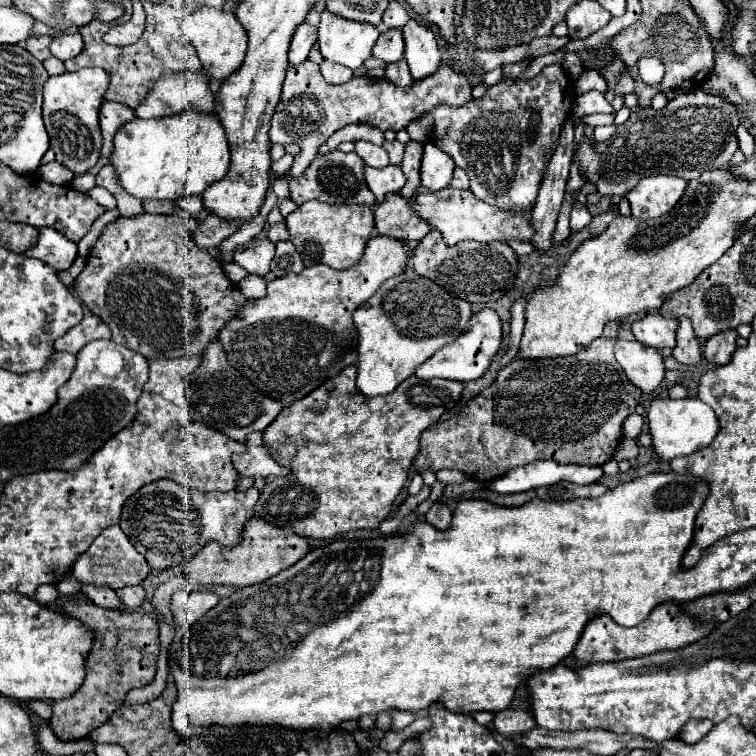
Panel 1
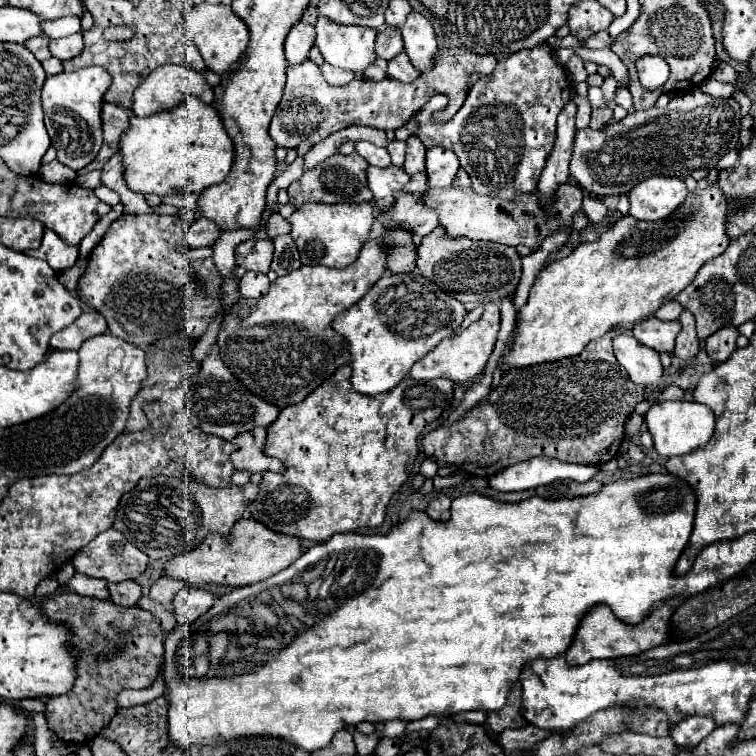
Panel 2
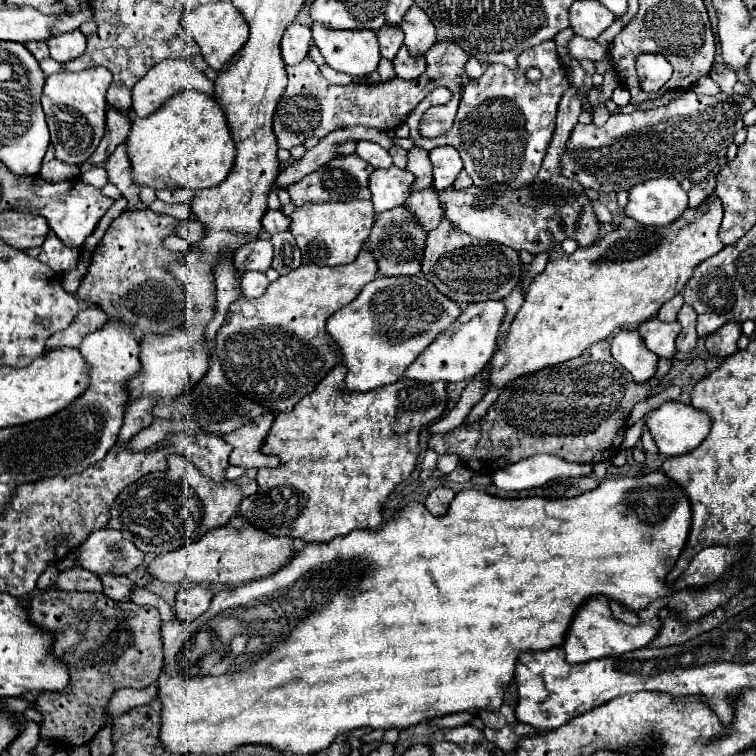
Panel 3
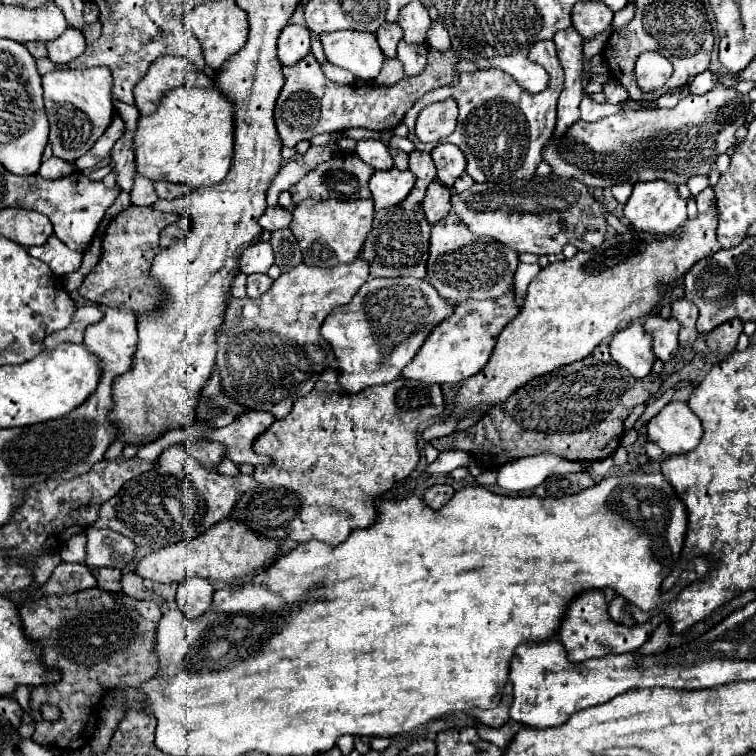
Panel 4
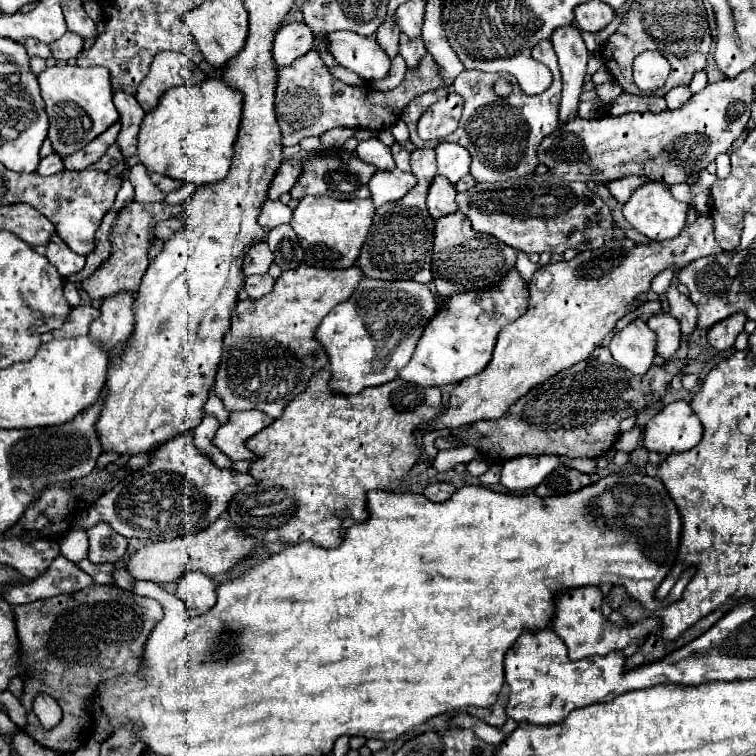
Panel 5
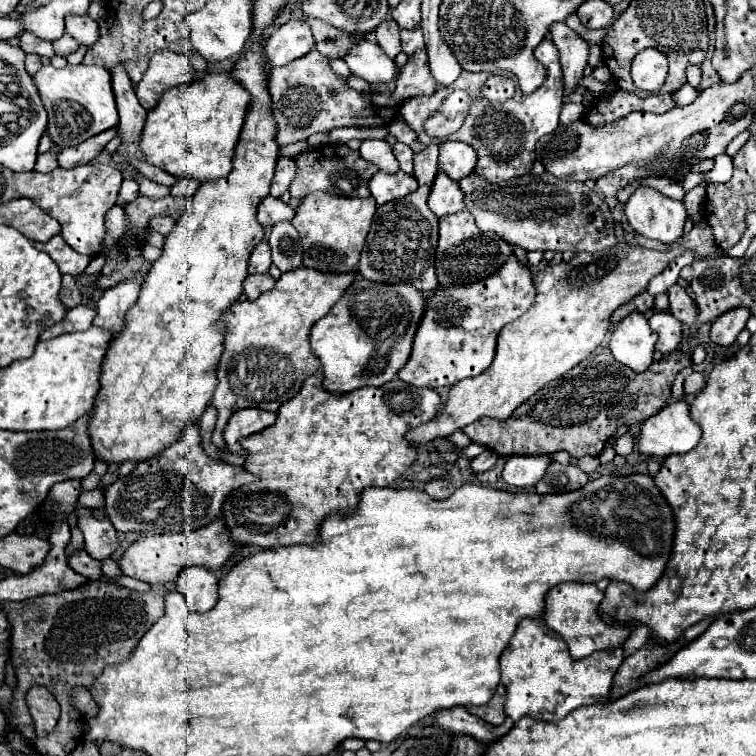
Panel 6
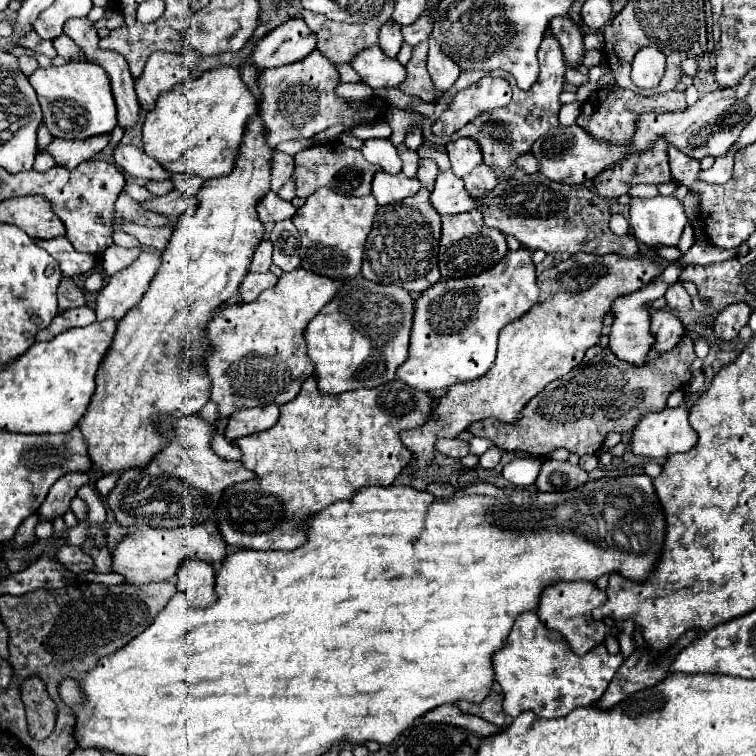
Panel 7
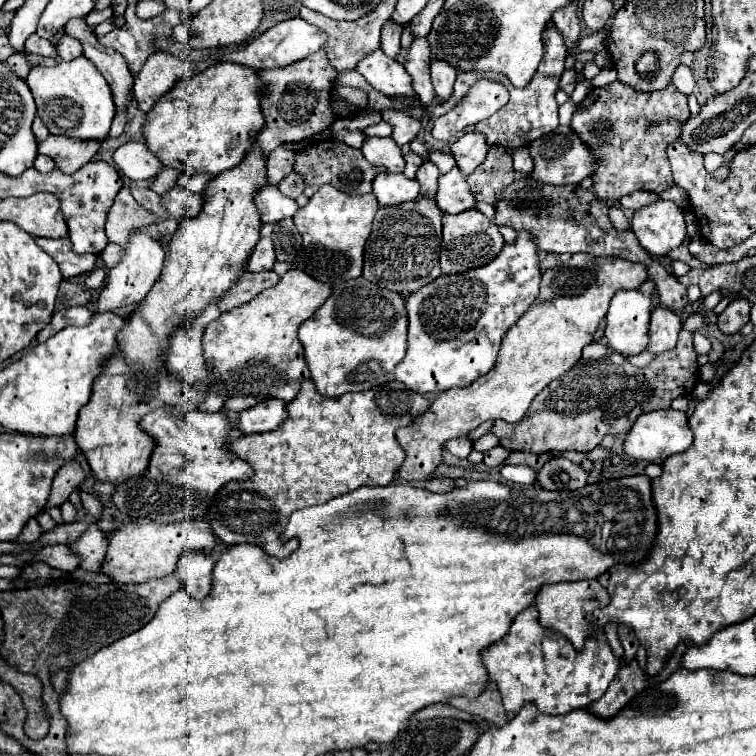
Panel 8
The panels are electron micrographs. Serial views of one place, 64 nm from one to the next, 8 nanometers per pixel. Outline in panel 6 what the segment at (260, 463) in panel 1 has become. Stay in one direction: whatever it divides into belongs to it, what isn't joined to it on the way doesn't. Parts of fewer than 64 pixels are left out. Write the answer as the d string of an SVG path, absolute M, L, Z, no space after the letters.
M244 408L236 410L226 428L224 428L224 440L226 440L226 450L238 454L238 438L250 436L254 432L260 432L276 422L276 412L268 410L258 410L258 408Z

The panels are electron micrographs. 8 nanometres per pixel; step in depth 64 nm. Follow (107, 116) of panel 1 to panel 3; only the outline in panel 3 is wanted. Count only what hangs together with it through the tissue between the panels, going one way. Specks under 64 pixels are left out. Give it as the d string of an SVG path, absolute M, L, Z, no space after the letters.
M108 108L106 114L106 132L98 144L98 150L94 150L94 154L86 160L88 164L102 164L116 148L116 144L124 142L130 134L130 120L124 112L116 110L116 108Z

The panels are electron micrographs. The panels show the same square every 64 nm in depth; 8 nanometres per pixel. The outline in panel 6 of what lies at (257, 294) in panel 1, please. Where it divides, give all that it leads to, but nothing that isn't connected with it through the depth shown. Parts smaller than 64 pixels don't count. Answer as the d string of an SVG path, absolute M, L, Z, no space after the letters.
M250 274L244 280L244 294L248 300L256 300L262 292L272 290L276 284L276 280L270 274Z

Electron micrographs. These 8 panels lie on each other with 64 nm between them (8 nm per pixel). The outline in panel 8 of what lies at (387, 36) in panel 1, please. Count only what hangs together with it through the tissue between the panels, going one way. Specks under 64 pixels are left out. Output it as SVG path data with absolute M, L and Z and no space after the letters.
M388 20L382 26L382 42L380 42L380 50L388 56L388 58L396 58L400 54L400 34L402 34L402 26Z

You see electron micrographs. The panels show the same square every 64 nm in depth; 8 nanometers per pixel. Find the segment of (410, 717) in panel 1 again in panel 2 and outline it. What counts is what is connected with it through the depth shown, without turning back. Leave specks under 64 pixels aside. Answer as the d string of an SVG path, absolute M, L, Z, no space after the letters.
M392 720L392 722L386 722L386 726L384 726L384 736L396 740L396 738L400 738L400 736L404 734L404 730L406 730L406 722L402 722L402 720Z

